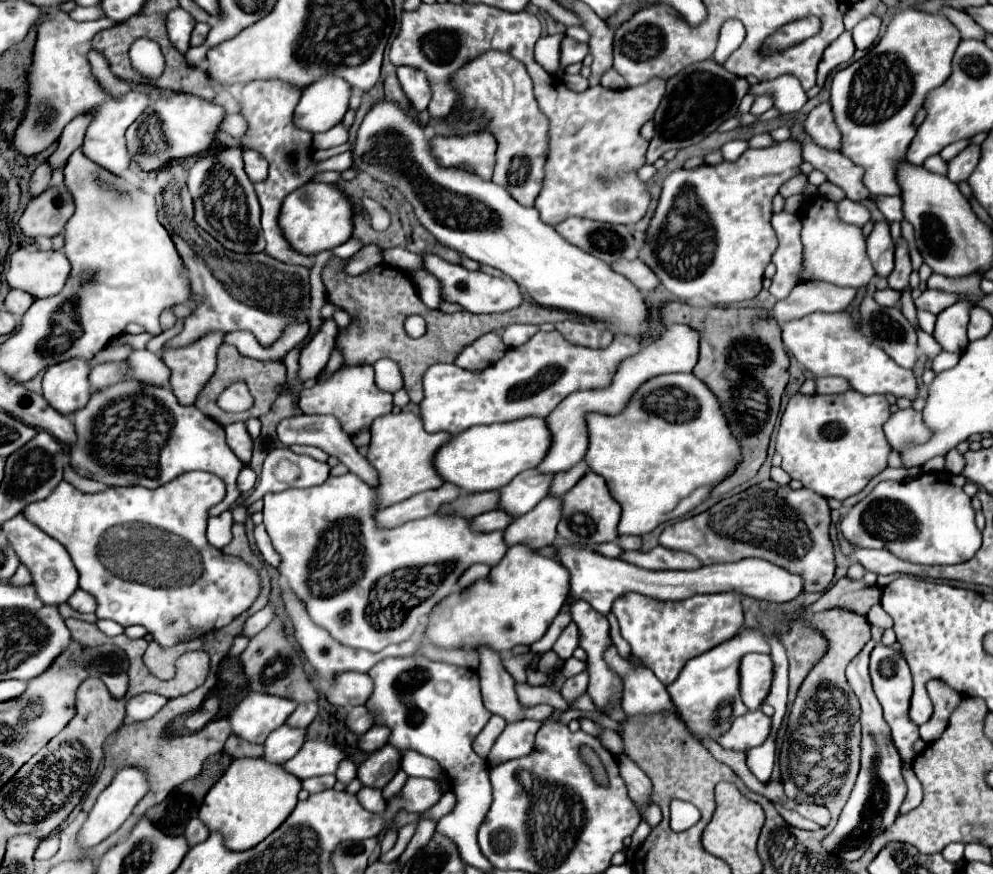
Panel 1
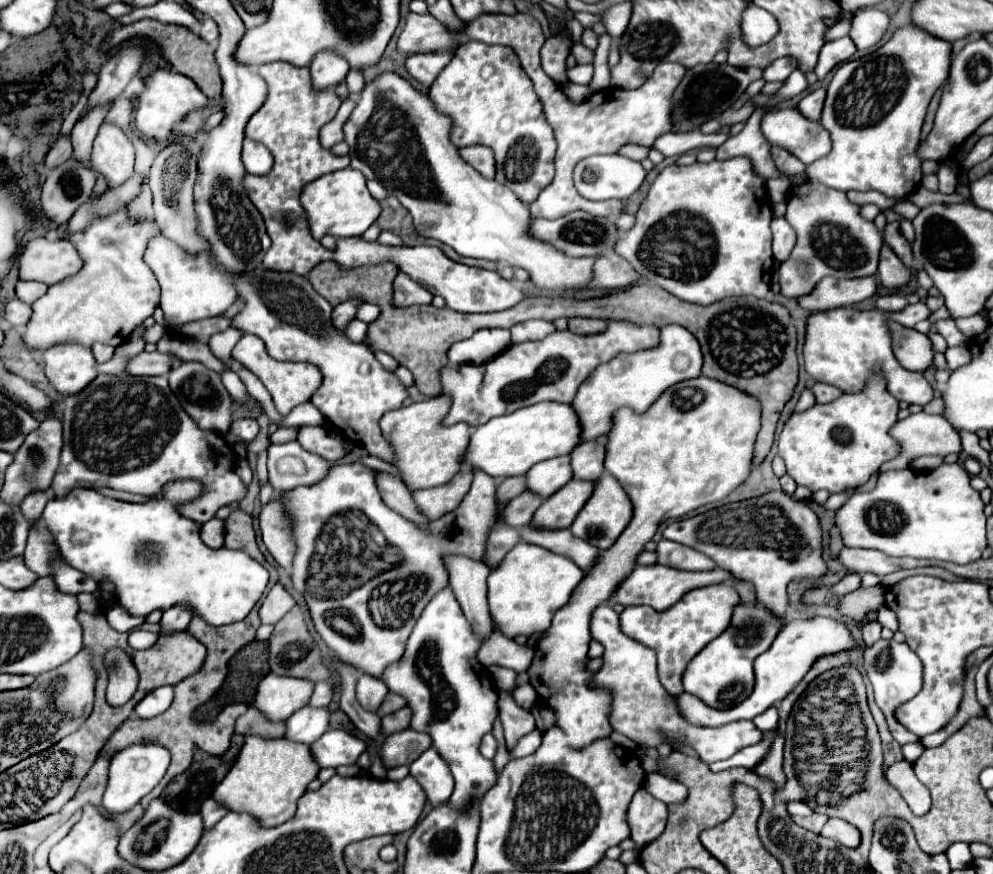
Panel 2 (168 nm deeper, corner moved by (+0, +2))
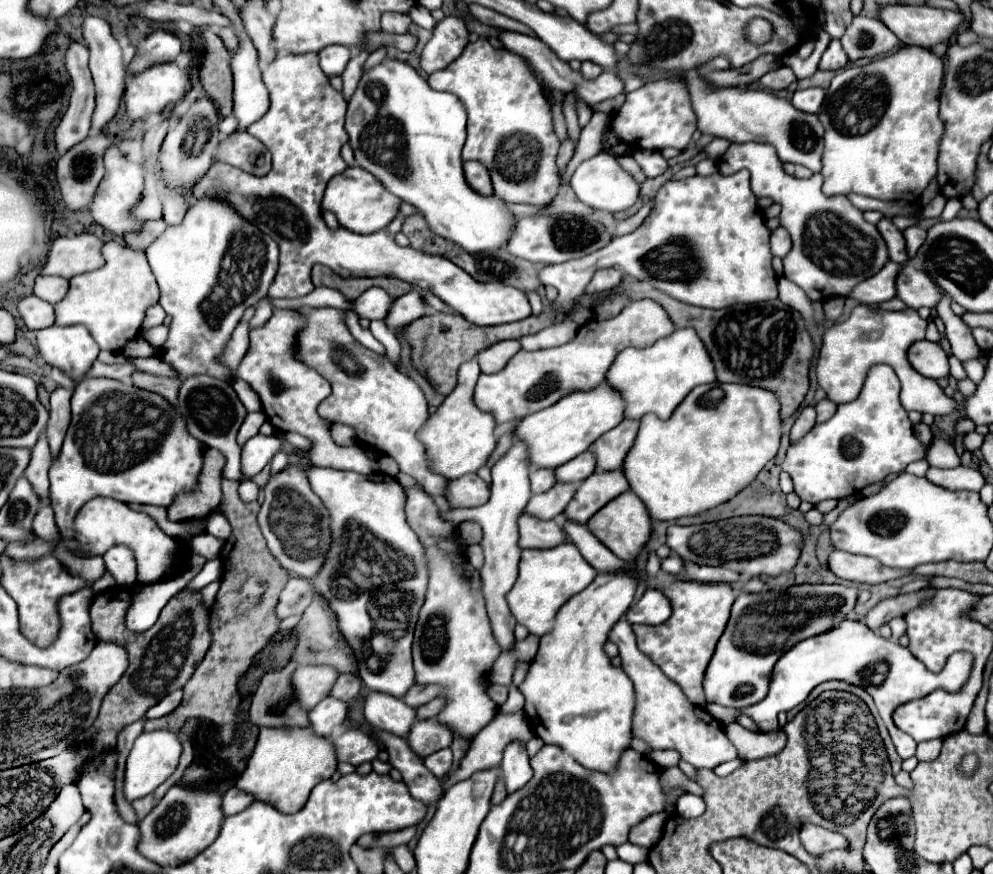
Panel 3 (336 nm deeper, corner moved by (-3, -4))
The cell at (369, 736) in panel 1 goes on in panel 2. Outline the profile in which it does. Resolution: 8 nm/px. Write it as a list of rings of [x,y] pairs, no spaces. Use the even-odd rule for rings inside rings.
[[[401,708],[393,714],[387,714],[381,718],[381,734],[389,736],[395,732],[401,732],[409,726],[409,718],[411,718],[411,710],[409,708]]]

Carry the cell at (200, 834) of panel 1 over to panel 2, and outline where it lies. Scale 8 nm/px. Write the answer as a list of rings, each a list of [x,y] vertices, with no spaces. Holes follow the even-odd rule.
[[[207,798],[205,802],[203,802],[203,806],[201,806],[201,818],[203,818],[203,826],[205,826],[205,830],[209,830],[209,828],[213,828],[225,814],[227,814],[227,808],[225,806],[217,806],[217,802],[215,800],[211,800],[211,798]]]

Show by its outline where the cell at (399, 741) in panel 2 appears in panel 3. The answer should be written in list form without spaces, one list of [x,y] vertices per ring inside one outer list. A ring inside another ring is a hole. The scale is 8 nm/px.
[[[418,720],[408,736],[410,748],[418,756],[430,756],[452,744],[452,730],[438,720]]]

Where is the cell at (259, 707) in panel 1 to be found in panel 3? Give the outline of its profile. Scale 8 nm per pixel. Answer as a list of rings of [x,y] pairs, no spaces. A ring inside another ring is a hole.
[[[326,664],[298,666],[292,678],[298,702],[304,708],[314,708],[320,700],[328,696],[338,676],[340,672],[336,672],[336,668],[328,668]]]

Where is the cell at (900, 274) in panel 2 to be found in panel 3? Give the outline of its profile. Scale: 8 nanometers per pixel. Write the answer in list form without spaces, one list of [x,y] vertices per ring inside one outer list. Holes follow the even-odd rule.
[[[906,264],[898,274],[896,288],[898,298],[902,298],[910,308],[936,308],[940,298],[944,296],[942,290],[934,284],[934,280],[912,264]]]

